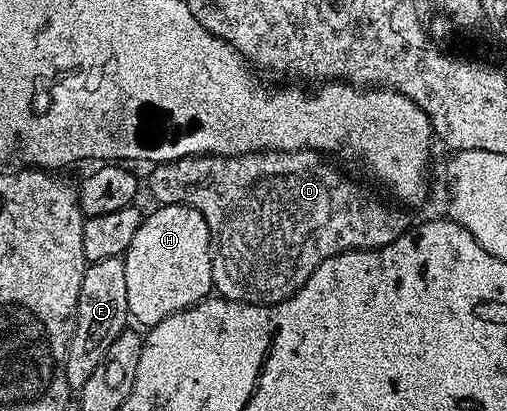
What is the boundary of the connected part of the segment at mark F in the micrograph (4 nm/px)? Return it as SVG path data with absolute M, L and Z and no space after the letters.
M123 257L98 259L85 268L82 275L82 291L78 295L76 327L70 334L66 367L66 383L69 390L78 391L94 375L94 367L110 351L110 343L129 328L126 303L126 267Z

